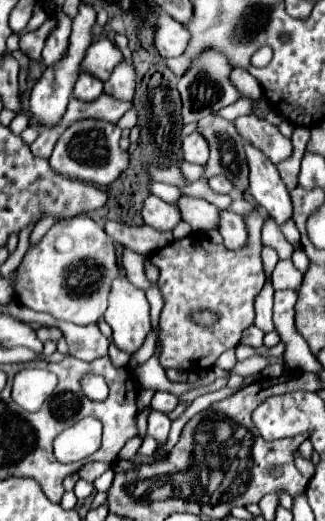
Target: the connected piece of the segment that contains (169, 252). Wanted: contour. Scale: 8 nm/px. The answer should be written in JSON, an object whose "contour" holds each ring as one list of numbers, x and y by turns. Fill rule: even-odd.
{"contour":[[250,213,244,221,248,229,248,249,228,251,224,245,212,243,204,233,190,233,150,257,160,269,158,289,164,297,160,313,160,363,164,369,172,367,186,373,210,369,224,351,240,343,244,329,254,323,254,297,266,281,261,258,264,220,260,213],[202,309,216,313,214,325,198,325,192,321,192,313]]}

